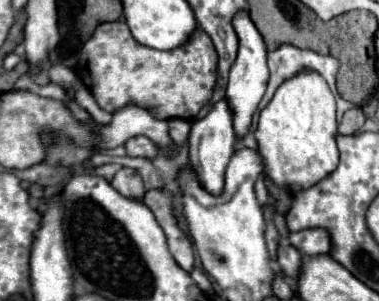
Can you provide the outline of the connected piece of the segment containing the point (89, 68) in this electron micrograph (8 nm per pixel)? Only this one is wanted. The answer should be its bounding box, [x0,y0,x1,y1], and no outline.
[77,19,217,119]

